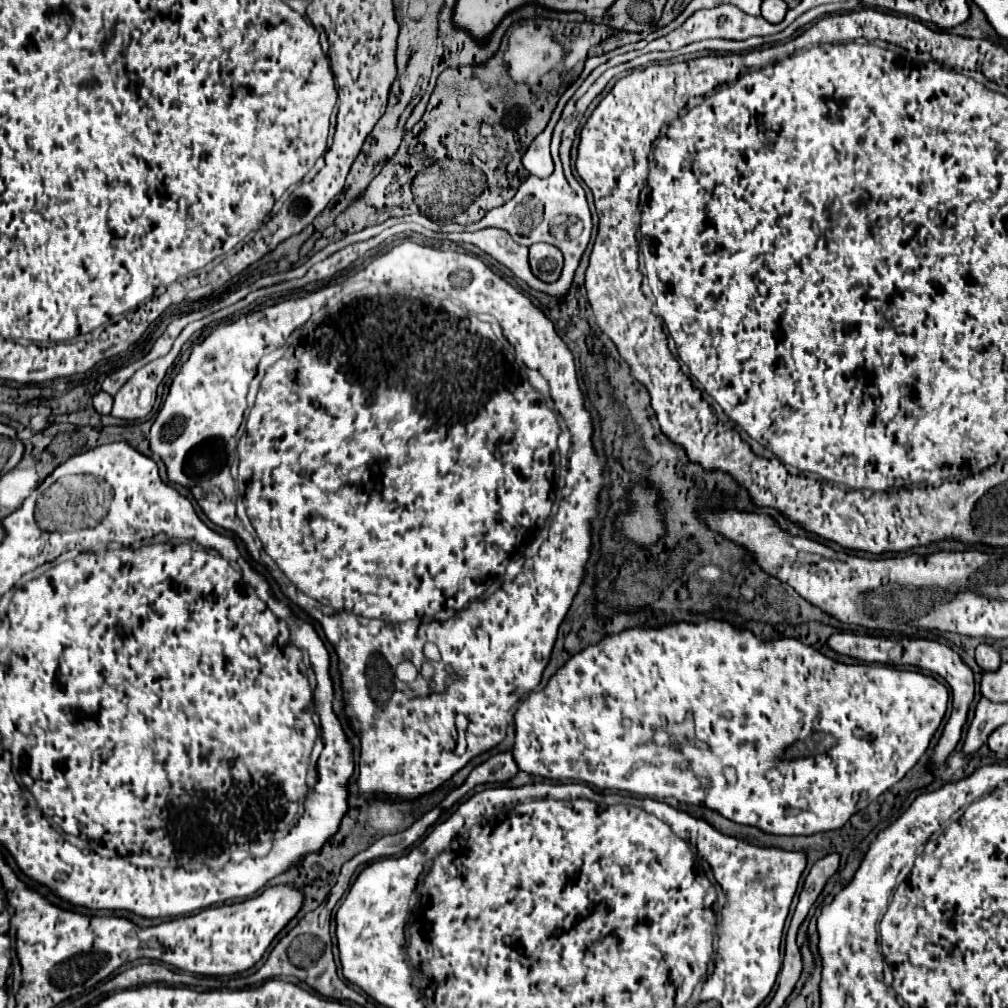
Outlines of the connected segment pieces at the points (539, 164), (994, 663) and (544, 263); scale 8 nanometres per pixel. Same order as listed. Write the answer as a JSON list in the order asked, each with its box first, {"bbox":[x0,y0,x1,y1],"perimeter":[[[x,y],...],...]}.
[{"bbox":[522,114,558,178],"perimeter":[[[554,114],[548,122],[548,126],[544,128],[542,134],[538,134],[532,144],[528,146],[526,154],[522,156],[522,164],[524,168],[538,178],[548,178],[554,170],[552,164],[552,156],[550,156],[550,138],[552,138],[552,128],[558,122],[558,114]]]},{"bbox":[976,648,1000,672],"perimeter":[[[976,648],[976,664],[984,672],[996,672],[1000,668],[1000,656],[994,648]]]},{"bbox":[530,244,562,282],"perimeter":[[[532,244],[530,268],[542,282],[556,282],[562,272],[562,252],[550,244]]]}]

